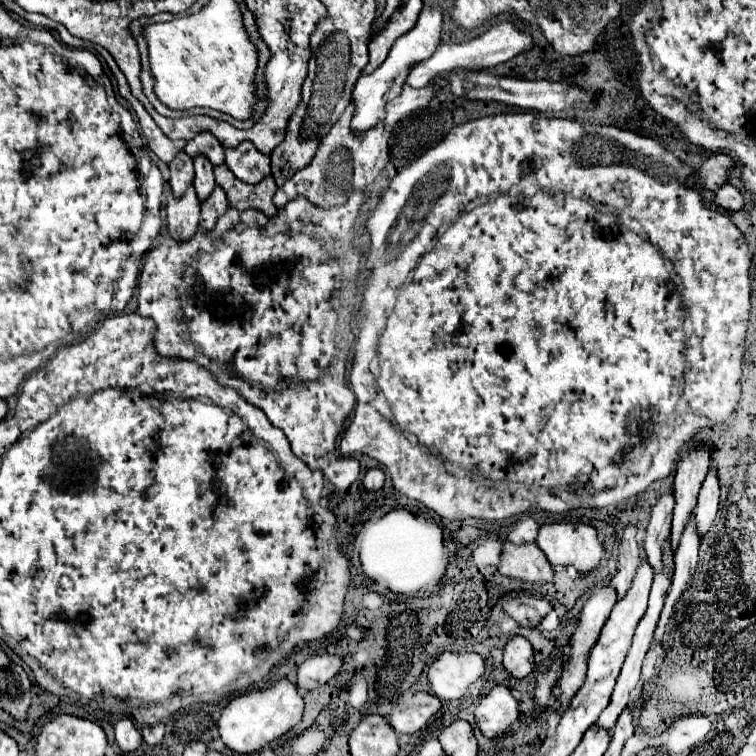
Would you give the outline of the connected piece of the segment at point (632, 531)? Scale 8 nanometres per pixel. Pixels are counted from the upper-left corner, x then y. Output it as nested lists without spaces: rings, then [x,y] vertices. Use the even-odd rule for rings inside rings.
[[[628,524],[624,530],[624,536],[620,540],[620,548],[618,548],[618,574],[610,580],[612,586],[618,592],[618,598],[622,598],[626,594],[626,590],[630,588],[632,576],[636,566],[640,564],[640,546],[636,540],[636,526]]]

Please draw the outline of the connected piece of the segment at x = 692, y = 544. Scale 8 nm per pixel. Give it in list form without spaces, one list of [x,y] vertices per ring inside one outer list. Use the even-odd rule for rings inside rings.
[[[692,518],[692,520],[688,520],[688,528],[684,528],[680,544],[676,548],[676,556],[674,556],[676,572],[674,572],[674,578],[672,578],[672,586],[670,586],[670,590],[666,594],[664,610],[660,614],[660,622],[658,622],[658,628],[656,628],[656,634],[654,634],[656,644],[660,644],[660,640],[662,640],[666,622],[668,622],[668,618],[672,614],[672,608],[674,608],[676,600],[690,586],[692,574],[694,574],[696,564],[698,564],[698,546],[700,546],[700,532],[698,532],[698,526],[696,526],[696,522]]]

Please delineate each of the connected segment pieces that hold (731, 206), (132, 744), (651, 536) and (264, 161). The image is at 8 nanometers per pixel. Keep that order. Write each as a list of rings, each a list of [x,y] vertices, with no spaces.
[[[724,184],[724,186],[720,186],[720,190],[716,190],[714,202],[726,210],[740,210],[744,206],[742,194],[730,184]]]
[[[120,718],[114,724],[114,730],[116,730],[116,744],[120,746],[122,752],[132,752],[142,744],[142,734],[130,718]]]
[[[664,492],[656,506],[652,508],[652,518],[650,524],[646,528],[644,534],[644,554],[648,556],[650,566],[658,572],[660,570],[660,554],[662,554],[662,544],[666,540],[666,536],[670,534],[672,528],[672,508],[674,508],[674,500],[672,500],[672,492]]]
[[[240,142],[236,148],[224,148],[226,164],[236,178],[256,184],[270,174],[270,156],[264,156],[252,142]]]

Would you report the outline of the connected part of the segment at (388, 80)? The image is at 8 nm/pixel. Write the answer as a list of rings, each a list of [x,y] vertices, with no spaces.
[[[440,4],[424,6],[424,10],[420,12],[420,18],[416,22],[416,26],[410,32],[402,34],[394,42],[394,48],[390,50],[388,58],[372,74],[362,74],[360,76],[360,80],[356,82],[356,88],[352,92],[352,98],[356,102],[356,112],[354,112],[354,118],[352,118],[352,130],[356,134],[362,134],[368,128],[372,128],[376,122],[384,120],[384,106],[386,106],[386,102],[394,100],[402,92],[402,84],[408,78],[408,72],[416,64],[428,60],[434,54],[434,50],[436,50],[436,46],[440,42],[442,22],[444,20],[442,20],[442,6]]]

